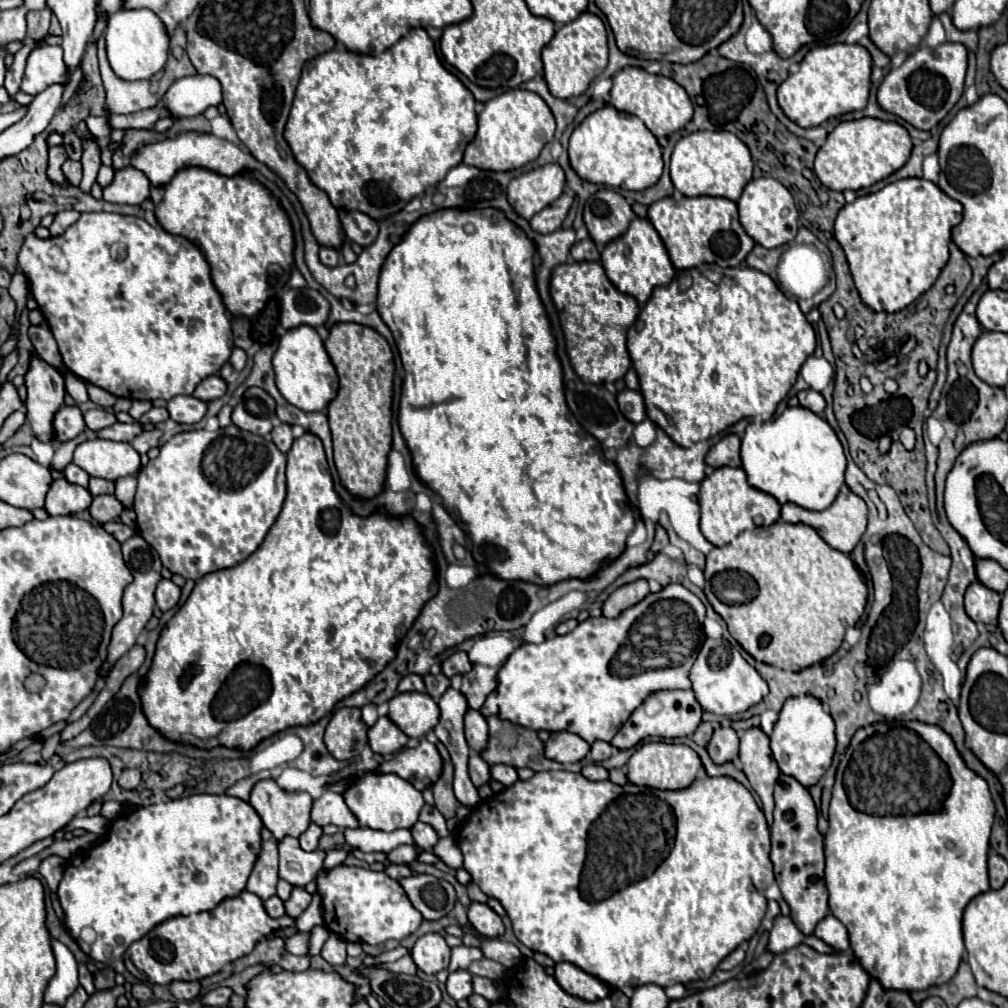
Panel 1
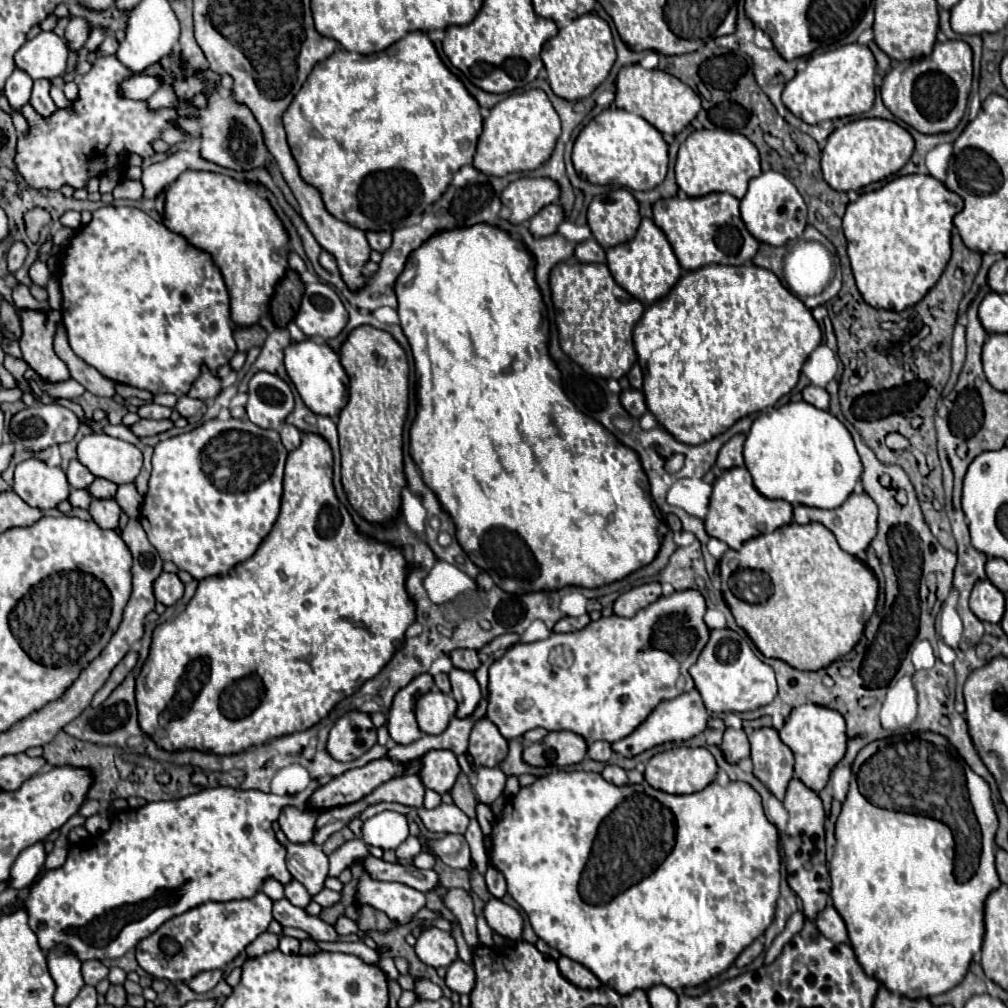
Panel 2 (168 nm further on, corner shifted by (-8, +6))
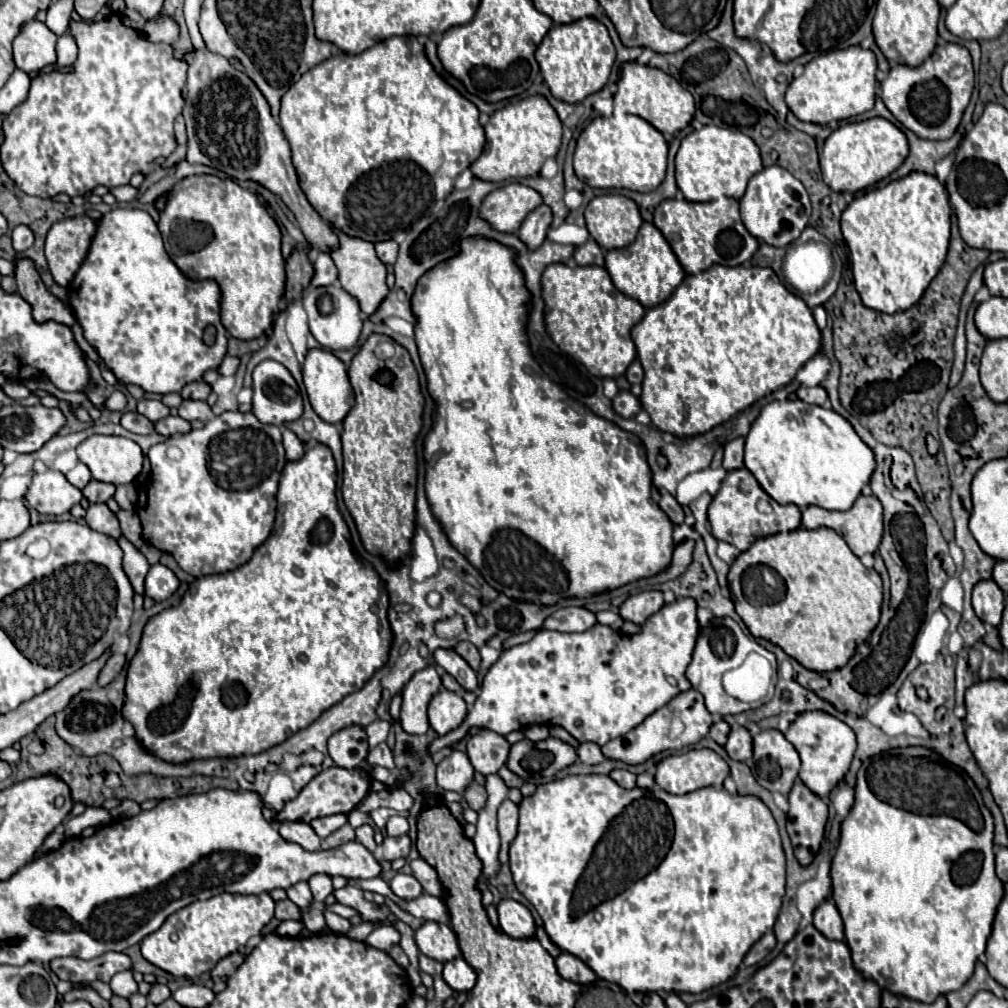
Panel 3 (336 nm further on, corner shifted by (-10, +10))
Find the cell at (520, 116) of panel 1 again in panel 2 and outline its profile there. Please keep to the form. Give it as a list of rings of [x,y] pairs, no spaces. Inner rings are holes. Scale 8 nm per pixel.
[[[541,89],[509,95],[507,99],[499,101],[483,121],[483,133],[479,137],[473,167],[495,177],[505,177],[507,173],[517,171],[533,171],[551,157],[559,135],[561,123],[557,119],[557,111],[553,111],[553,105]]]

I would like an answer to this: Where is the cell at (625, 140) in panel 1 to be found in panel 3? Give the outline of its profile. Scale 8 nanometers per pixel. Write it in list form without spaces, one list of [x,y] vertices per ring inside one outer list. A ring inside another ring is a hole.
[[[637,115],[597,117],[579,135],[573,165],[577,177],[591,187],[615,187],[649,193],[665,179],[667,141],[651,123]]]

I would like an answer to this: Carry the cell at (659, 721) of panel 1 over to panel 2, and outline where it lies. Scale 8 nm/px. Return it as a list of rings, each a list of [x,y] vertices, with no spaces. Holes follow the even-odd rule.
[[[693,689],[685,695],[679,695],[677,699],[661,703],[661,707],[655,707],[653,715],[649,715],[649,719],[645,719],[645,723],[641,723],[641,727],[637,727],[637,731],[633,731],[633,735],[619,739],[617,743],[611,745],[611,749],[623,757],[635,757],[651,747],[657,747],[663,743],[681,743],[681,741],[687,741],[687,739],[699,735],[707,727],[707,719],[709,719],[709,713],[705,711],[703,699],[701,699],[699,691]]]

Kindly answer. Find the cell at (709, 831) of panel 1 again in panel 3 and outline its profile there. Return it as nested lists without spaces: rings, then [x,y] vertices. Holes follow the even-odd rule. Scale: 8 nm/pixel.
[[[567,775],[563,779],[553,779],[549,783],[541,783],[537,787],[537,791],[531,795],[531,797],[523,797],[523,801],[519,803],[519,831],[517,831],[517,837],[511,841],[509,845],[509,869],[511,869],[511,875],[513,875],[513,881],[515,881],[515,887],[517,891],[535,907],[535,911],[541,915],[543,919],[543,925],[545,925],[545,931],[547,935],[551,937],[551,941],[579,957],[583,963],[587,963],[599,979],[605,979],[609,983],[617,983],[619,987],[623,987],[627,993],[633,993],[633,991],[655,991],[655,993],[677,993],[677,991],[687,991],[687,993],[701,993],[705,989],[711,989],[723,981],[727,981],[729,977],[735,975],[737,971],[737,965],[743,961],[745,953],[749,951],[749,947],[761,939],[761,935],[765,935],[777,921],[777,915],[779,915],[779,907],[781,907],[781,899],[785,895],[785,855],[783,855],[783,847],[781,847],[781,837],[779,837],[779,829],[777,829],[777,823],[771,815],[771,811],[767,809],[765,803],[759,803],[759,799],[755,799],[755,795],[731,795],[725,787],[703,787],[703,789],[697,789],[697,791],[691,791],[691,793],[685,793],[685,795],[671,795],[667,791],[663,791],[661,787],[651,787],[651,789],[641,789],[641,787],[635,787],[631,791],[619,787],[609,775]]]

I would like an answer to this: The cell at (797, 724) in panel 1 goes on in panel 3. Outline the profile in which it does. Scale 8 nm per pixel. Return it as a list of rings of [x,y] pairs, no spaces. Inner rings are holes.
[[[803,711],[797,715],[797,719],[789,725],[785,733],[787,741],[793,743],[801,757],[801,769],[799,779],[819,797],[827,797],[831,789],[845,777],[853,753],[855,753],[855,733],[847,723],[841,719],[835,719],[833,715],[827,715],[825,711]]]

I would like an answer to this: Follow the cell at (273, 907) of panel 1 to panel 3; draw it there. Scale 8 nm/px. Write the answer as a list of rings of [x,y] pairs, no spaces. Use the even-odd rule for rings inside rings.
[[[285,899],[285,901],[279,901],[279,903],[277,903],[275,917],[277,917],[279,921],[287,921],[287,919],[293,919],[293,921],[303,921],[301,909],[299,909],[293,901],[289,901],[289,899]]]

